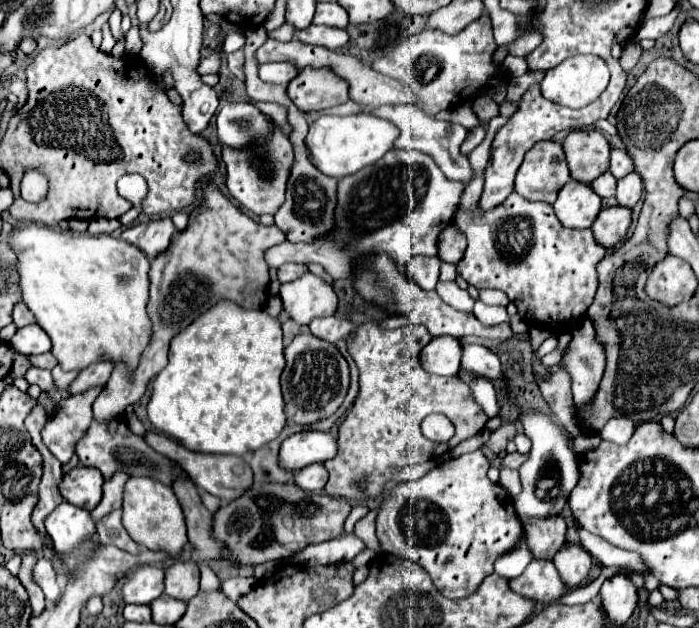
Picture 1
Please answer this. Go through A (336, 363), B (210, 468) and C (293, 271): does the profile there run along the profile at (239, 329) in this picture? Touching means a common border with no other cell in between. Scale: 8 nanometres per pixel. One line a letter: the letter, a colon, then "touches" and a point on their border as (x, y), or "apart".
A: touches (280, 384)
B: touches (191, 449)
C: apart

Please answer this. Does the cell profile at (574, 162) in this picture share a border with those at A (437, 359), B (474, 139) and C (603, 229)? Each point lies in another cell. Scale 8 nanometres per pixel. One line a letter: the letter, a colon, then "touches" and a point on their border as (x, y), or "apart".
A: apart
B: apart
C: apart

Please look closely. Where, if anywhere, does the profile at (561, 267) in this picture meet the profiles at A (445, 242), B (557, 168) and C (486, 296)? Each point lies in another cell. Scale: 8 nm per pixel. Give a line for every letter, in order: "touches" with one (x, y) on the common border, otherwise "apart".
A: touches (466, 240)
B: touches (532, 200)
C: touches (498, 289)

